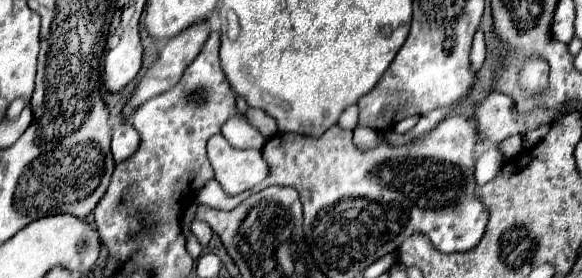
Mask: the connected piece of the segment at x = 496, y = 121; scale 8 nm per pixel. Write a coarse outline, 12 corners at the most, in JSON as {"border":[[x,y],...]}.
{"border":[[489,94],[475,106],[481,142],[507,136],[551,118],[545,108],[519,116],[511,96]]}

